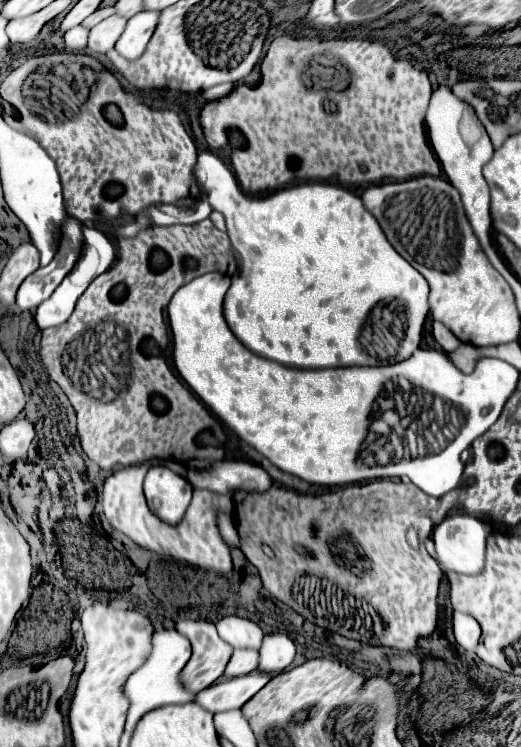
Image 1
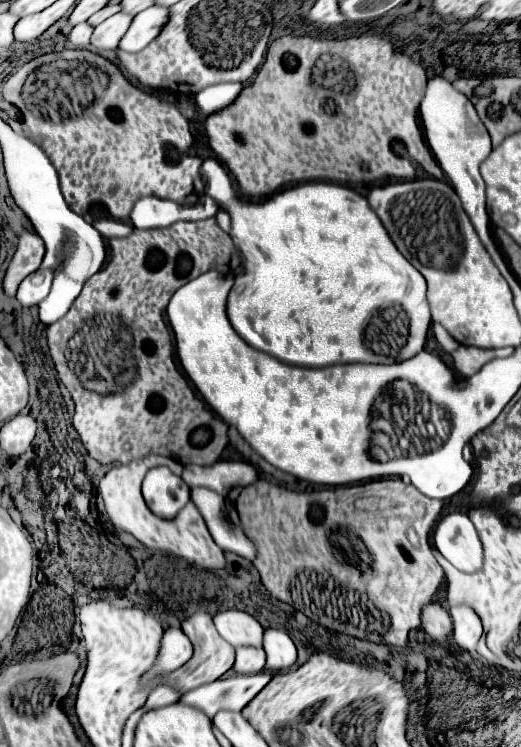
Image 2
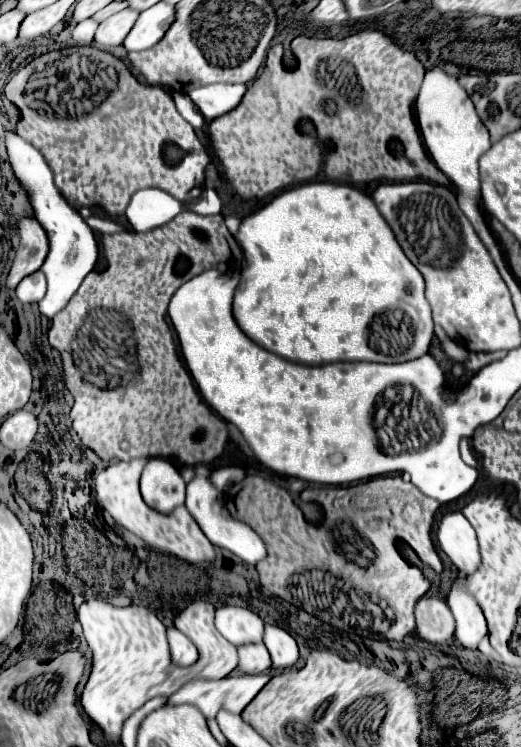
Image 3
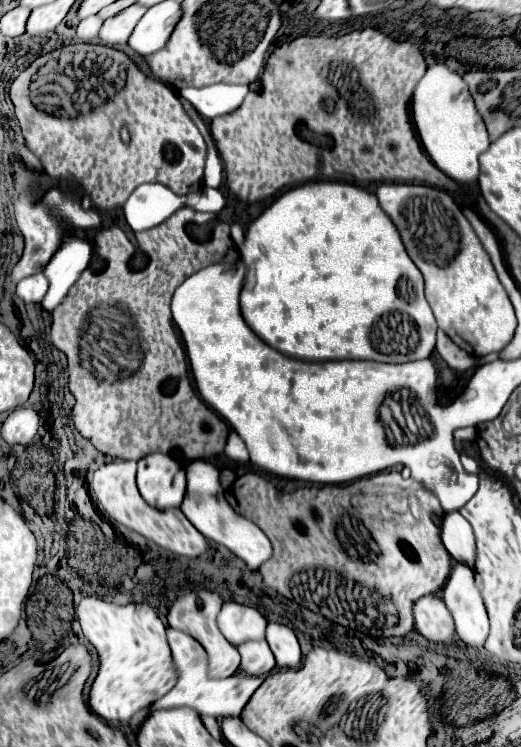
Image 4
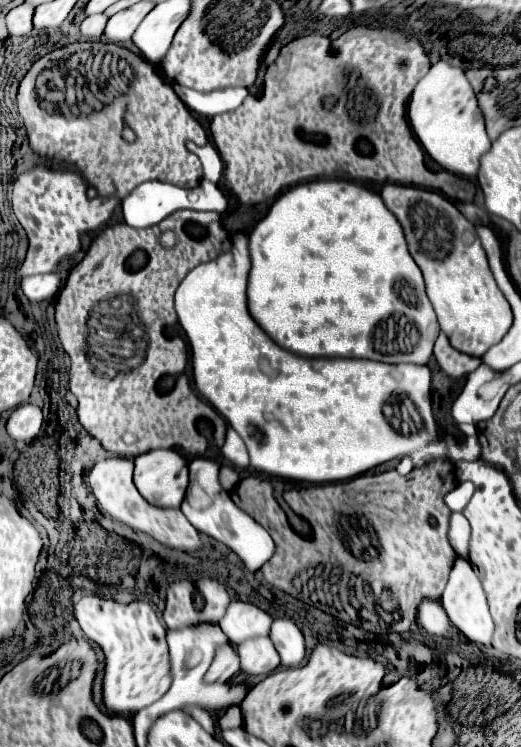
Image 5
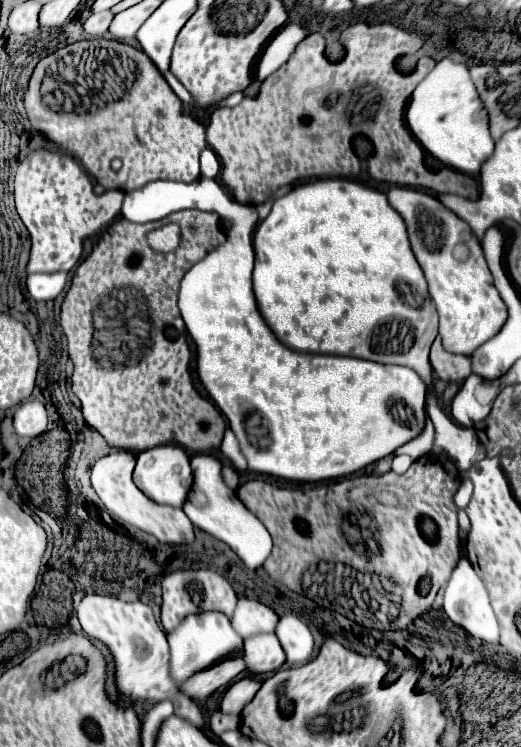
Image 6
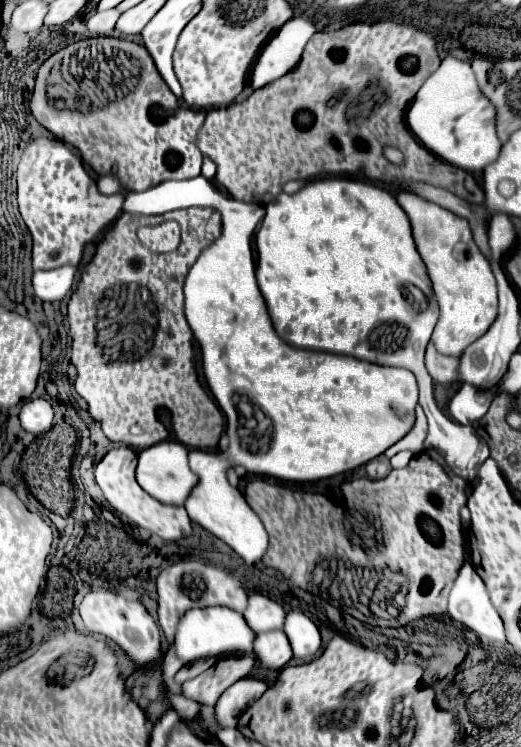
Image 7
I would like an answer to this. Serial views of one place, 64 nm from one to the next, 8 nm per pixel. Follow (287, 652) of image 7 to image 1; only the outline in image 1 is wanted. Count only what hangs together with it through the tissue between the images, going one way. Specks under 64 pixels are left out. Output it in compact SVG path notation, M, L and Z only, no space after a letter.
M234 650L228 666L226 666L226 672L224 676L228 678L234 678L234 676L244 676L244 674L250 674L258 668L258 650Z

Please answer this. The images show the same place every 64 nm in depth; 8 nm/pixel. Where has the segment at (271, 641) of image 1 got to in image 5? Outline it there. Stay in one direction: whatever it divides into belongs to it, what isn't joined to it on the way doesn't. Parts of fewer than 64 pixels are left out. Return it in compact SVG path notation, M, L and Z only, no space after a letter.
M290 618L274 620L270 638L282 658L282 666L300 666L304 662L306 640L294 620L290 620Z

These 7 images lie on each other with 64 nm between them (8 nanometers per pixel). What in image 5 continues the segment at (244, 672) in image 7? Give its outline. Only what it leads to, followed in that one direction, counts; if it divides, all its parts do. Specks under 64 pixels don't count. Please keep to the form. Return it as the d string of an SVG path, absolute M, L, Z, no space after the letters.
M224 646L218 650L212 666L208 668L204 680L208 684L212 682L228 682L232 676L236 676L240 672L240 660L238 654L232 646Z

